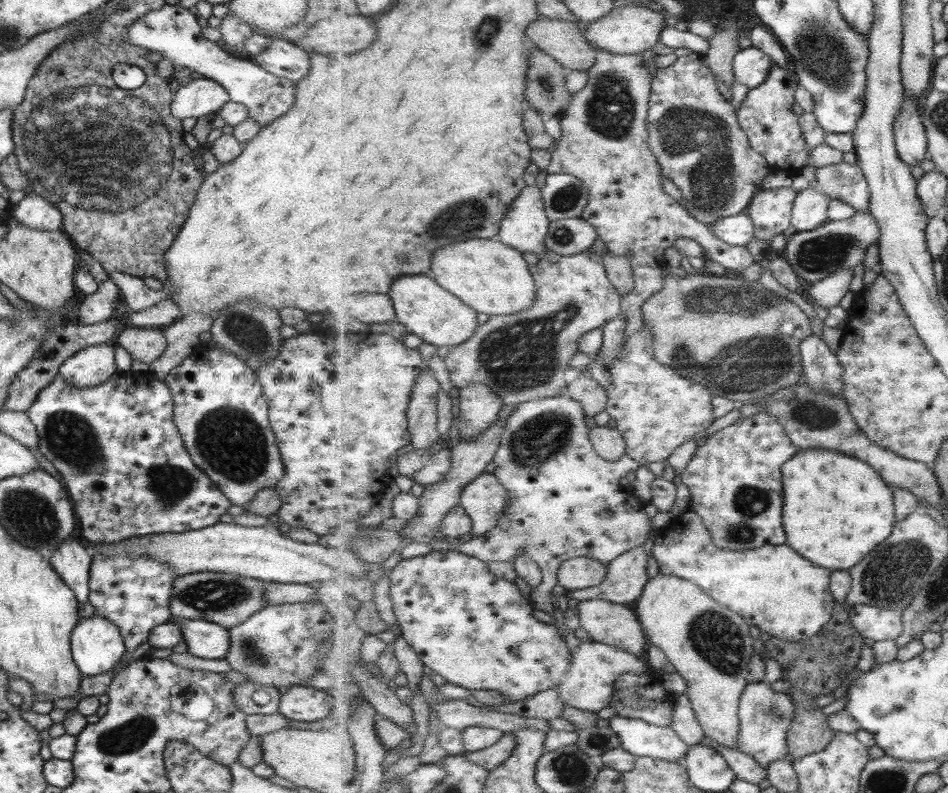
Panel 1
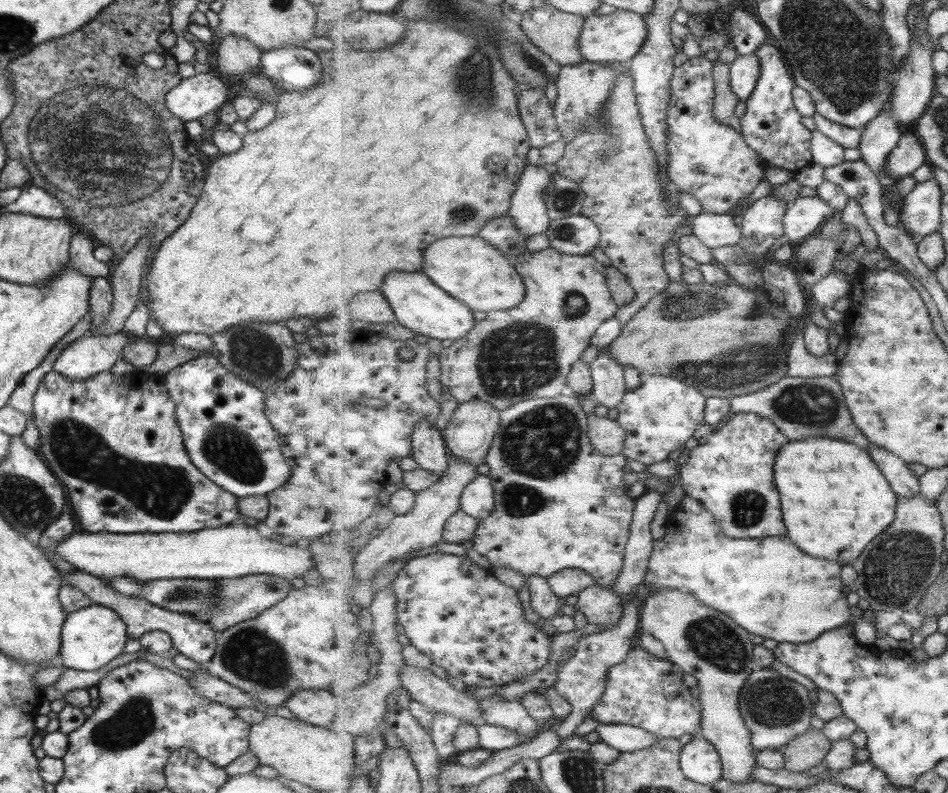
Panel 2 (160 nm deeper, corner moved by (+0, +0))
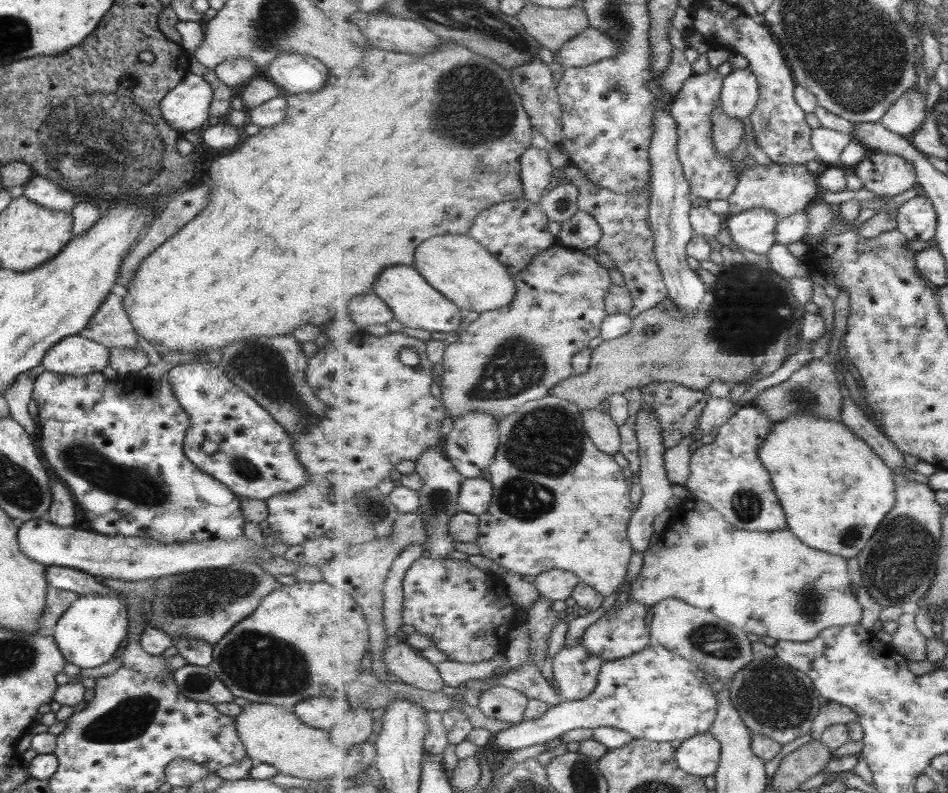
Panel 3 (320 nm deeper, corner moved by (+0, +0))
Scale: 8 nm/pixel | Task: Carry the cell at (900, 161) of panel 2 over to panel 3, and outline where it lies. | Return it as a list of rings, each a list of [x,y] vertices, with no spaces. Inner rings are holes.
[[[880,151],[864,158],[852,170],[863,182],[863,188],[888,198],[911,190],[918,183],[918,173],[912,162]]]

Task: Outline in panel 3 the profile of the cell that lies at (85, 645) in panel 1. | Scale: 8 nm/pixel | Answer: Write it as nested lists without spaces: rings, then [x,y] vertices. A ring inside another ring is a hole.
[[[84,594],[71,602],[57,620],[52,638],[67,663],[81,668],[105,664],[127,635],[126,606],[113,595]]]

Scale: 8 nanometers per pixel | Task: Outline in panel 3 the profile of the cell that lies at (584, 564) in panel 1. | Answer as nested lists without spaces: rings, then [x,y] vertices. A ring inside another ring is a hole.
[[[559,569],[547,570],[535,578],[535,585],[542,596],[563,601],[572,597],[577,584],[581,582],[574,572]]]

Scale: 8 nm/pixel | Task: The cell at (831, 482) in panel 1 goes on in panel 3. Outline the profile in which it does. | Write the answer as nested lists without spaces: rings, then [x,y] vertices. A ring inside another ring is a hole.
[[[805,411],[793,413],[784,421],[774,423],[759,458],[775,482],[779,500],[787,510],[789,528],[809,546],[827,550],[848,560],[859,556],[866,549],[865,546],[876,536],[877,528],[880,528],[898,501],[894,472],[865,440],[839,421],[824,419]]]

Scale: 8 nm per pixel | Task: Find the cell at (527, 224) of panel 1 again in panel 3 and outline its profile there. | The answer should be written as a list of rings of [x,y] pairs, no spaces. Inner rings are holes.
[[[535,146],[523,154],[521,161],[524,184],[523,198],[539,205],[548,192],[547,186],[555,172],[554,166],[551,164],[547,151],[539,150]]]

